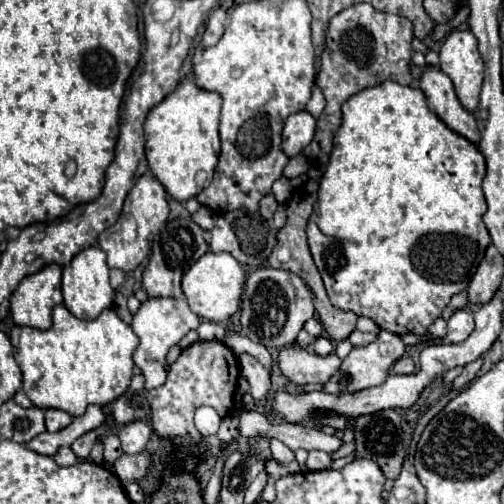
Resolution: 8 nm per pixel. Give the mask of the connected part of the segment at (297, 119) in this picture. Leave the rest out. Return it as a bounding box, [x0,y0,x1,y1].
[282,110,316,158]

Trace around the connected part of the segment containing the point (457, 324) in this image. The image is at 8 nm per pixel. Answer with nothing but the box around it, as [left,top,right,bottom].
[448,310,474,342]

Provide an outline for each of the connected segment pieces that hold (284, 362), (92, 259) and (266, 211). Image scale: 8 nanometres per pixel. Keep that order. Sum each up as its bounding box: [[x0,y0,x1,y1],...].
[[278,348,342,384],[62,246,114,320],[260,194,276,220]]

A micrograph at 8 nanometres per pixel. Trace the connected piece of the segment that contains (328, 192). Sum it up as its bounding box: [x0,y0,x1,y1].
[308,82,490,334]

